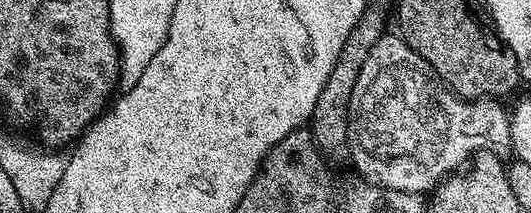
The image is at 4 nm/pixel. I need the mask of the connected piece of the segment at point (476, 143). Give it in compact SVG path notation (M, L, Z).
M383 35L368 51L368 59L364 59L364 67L360 71L360 77L356 79L356 85L352 87L352 97L350 99L350 118L348 119L348 143L350 144L349 164L354 164L353 172L362 180L379 185L385 189L395 189L396 191L408 191L409 193L425 194L433 190L438 182L449 177L451 173L461 170L476 153L495 153L506 155L511 152L510 143L510 119L511 114L505 109L503 102L498 99L483 99L481 101L468 101L465 97L458 97L446 88L443 81L435 77L432 67L400 35Z

